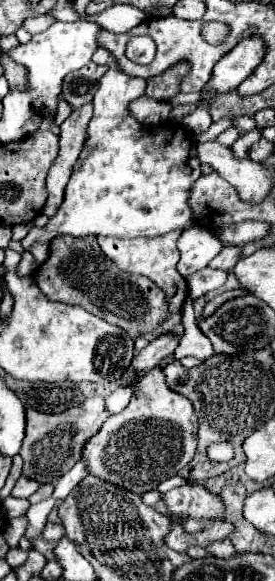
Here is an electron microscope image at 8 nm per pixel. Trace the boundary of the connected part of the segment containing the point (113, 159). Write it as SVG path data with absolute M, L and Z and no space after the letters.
M99 47L92 61L108 65L94 95L94 115L88 123L86 145L94 147L94 151L84 161L82 169L72 173L58 213L46 227L32 227L22 239L24 251L30 251L34 243L50 243L58 235L112 235L134 239L166 235L168 231L188 231L194 227L208 229L192 219L192 209L188 207L188 189L200 177L200 163L196 145L186 129L172 121L156 127L140 125L128 113L128 103L144 95L146 79L120 71L106 47Z

